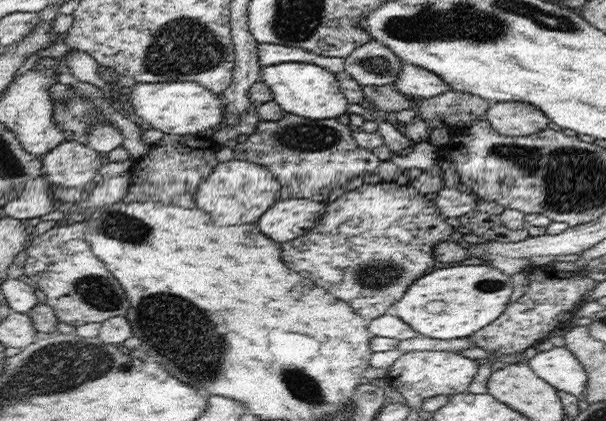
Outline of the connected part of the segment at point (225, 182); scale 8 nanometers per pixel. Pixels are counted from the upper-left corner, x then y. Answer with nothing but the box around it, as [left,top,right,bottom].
[196,159,280,226]

